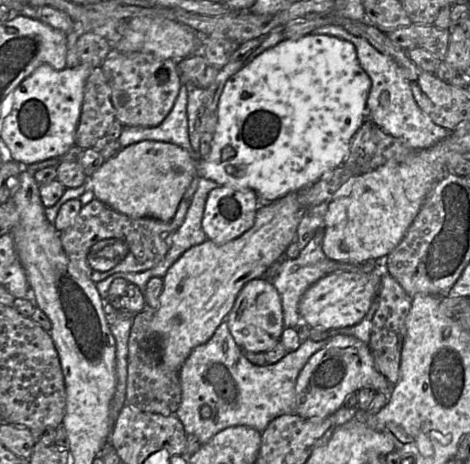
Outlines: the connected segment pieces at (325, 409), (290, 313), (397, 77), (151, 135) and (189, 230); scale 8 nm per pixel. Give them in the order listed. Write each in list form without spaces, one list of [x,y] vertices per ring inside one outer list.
[[[335,335],[315,352],[300,371],[295,385],[295,414],[309,420],[321,420],[343,407],[346,397],[362,388],[390,395],[393,386],[376,369],[369,345],[348,335]]]
[[[319,228],[315,233],[314,237],[308,242],[308,244],[300,251],[300,254],[295,259],[282,258],[281,264],[279,267],[279,271],[275,278],[271,279],[272,285],[276,288],[280,299],[281,306],[283,312],[283,323],[285,328],[297,328],[297,326],[302,322],[301,316],[299,314],[299,302],[303,296],[303,294],[307,291],[307,289],[316,283],[322,277],[325,277],[329,274],[332,274],[337,271],[361,271],[355,265],[360,264],[350,264],[350,263],[340,263],[333,260],[330,260],[326,257],[323,252],[322,244],[324,238],[324,228]]]
[[[334,25],[323,26],[313,33],[342,39],[355,46],[358,61],[371,79],[371,89],[367,98],[367,118],[383,132],[400,139],[412,150],[430,148],[452,133],[451,130],[435,124],[421,110],[401,68],[391,58],[380,53],[365,38],[352,35],[344,28]]]
[[[181,84],[175,103],[166,118],[155,127],[123,126],[119,142],[122,147],[141,141],[159,141],[175,144],[196,158],[188,135],[187,90]]]
[[[200,178],[197,190],[190,199],[185,219],[181,226],[175,231],[171,247],[164,259],[157,266],[143,272],[118,272],[95,283],[97,291],[103,299],[103,304],[109,296],[109,287],[116,278],[124,278],[128,283],[137,285],[145,296],[145,288],[150,278],[163,278],[171,265],[174,264],[186,250],[208,239],[201,223],[207,196],[209,192],[217,186],[218,185],[212,180]]]

